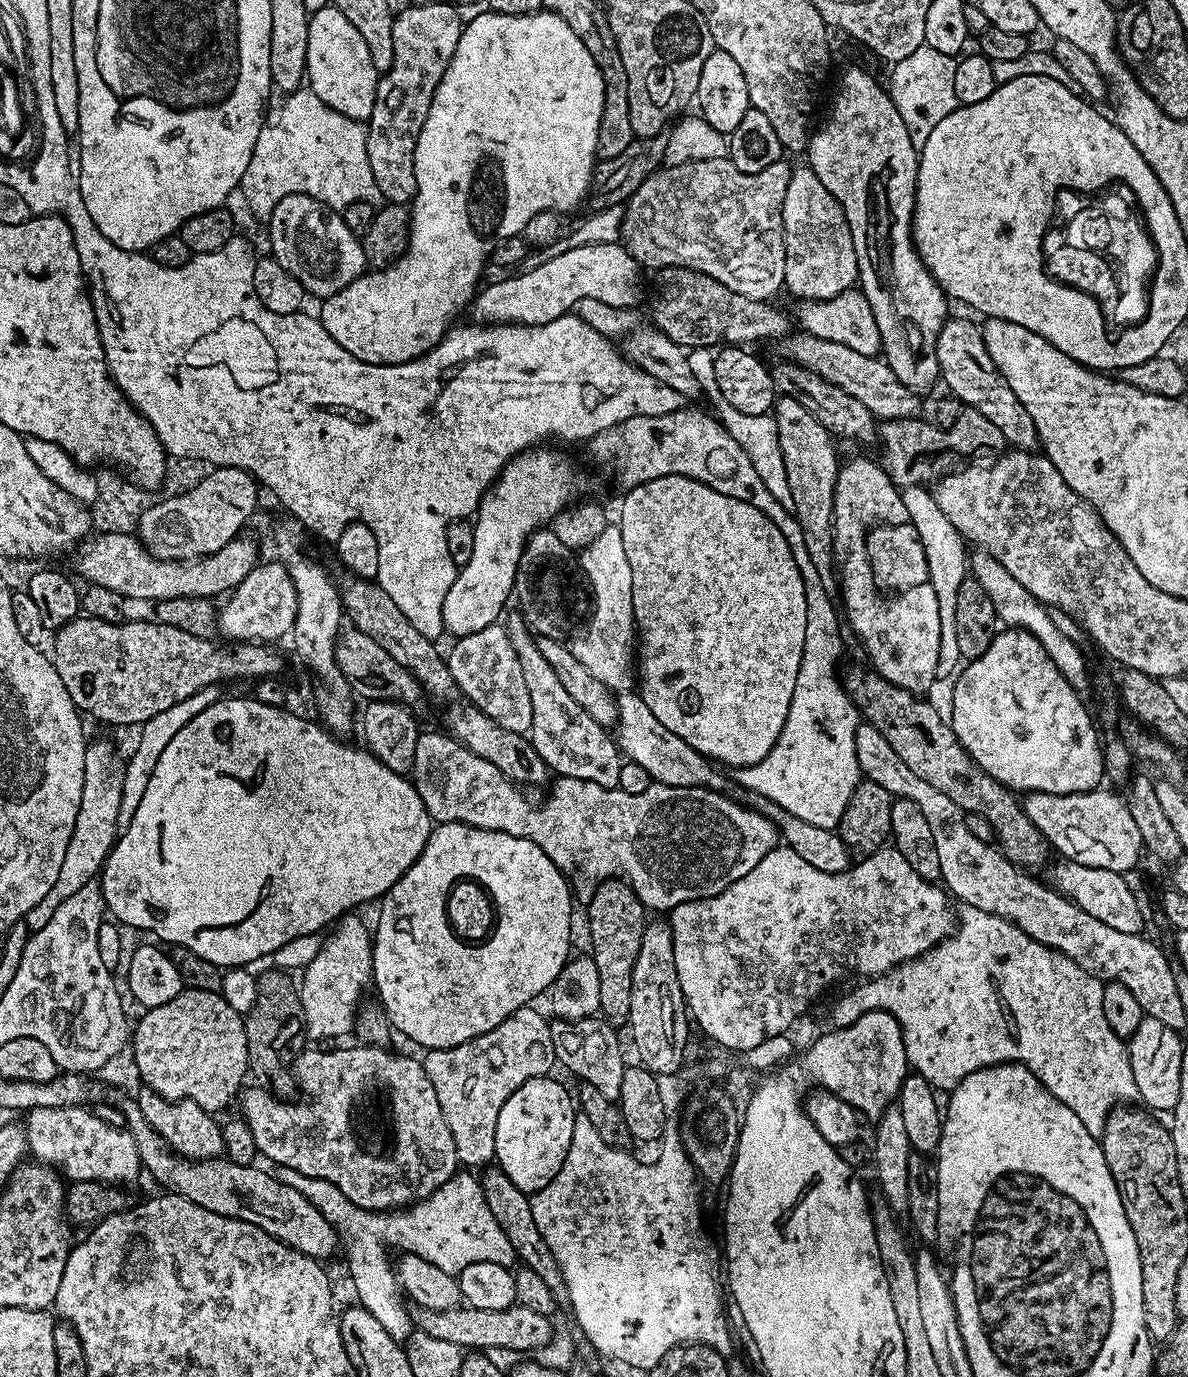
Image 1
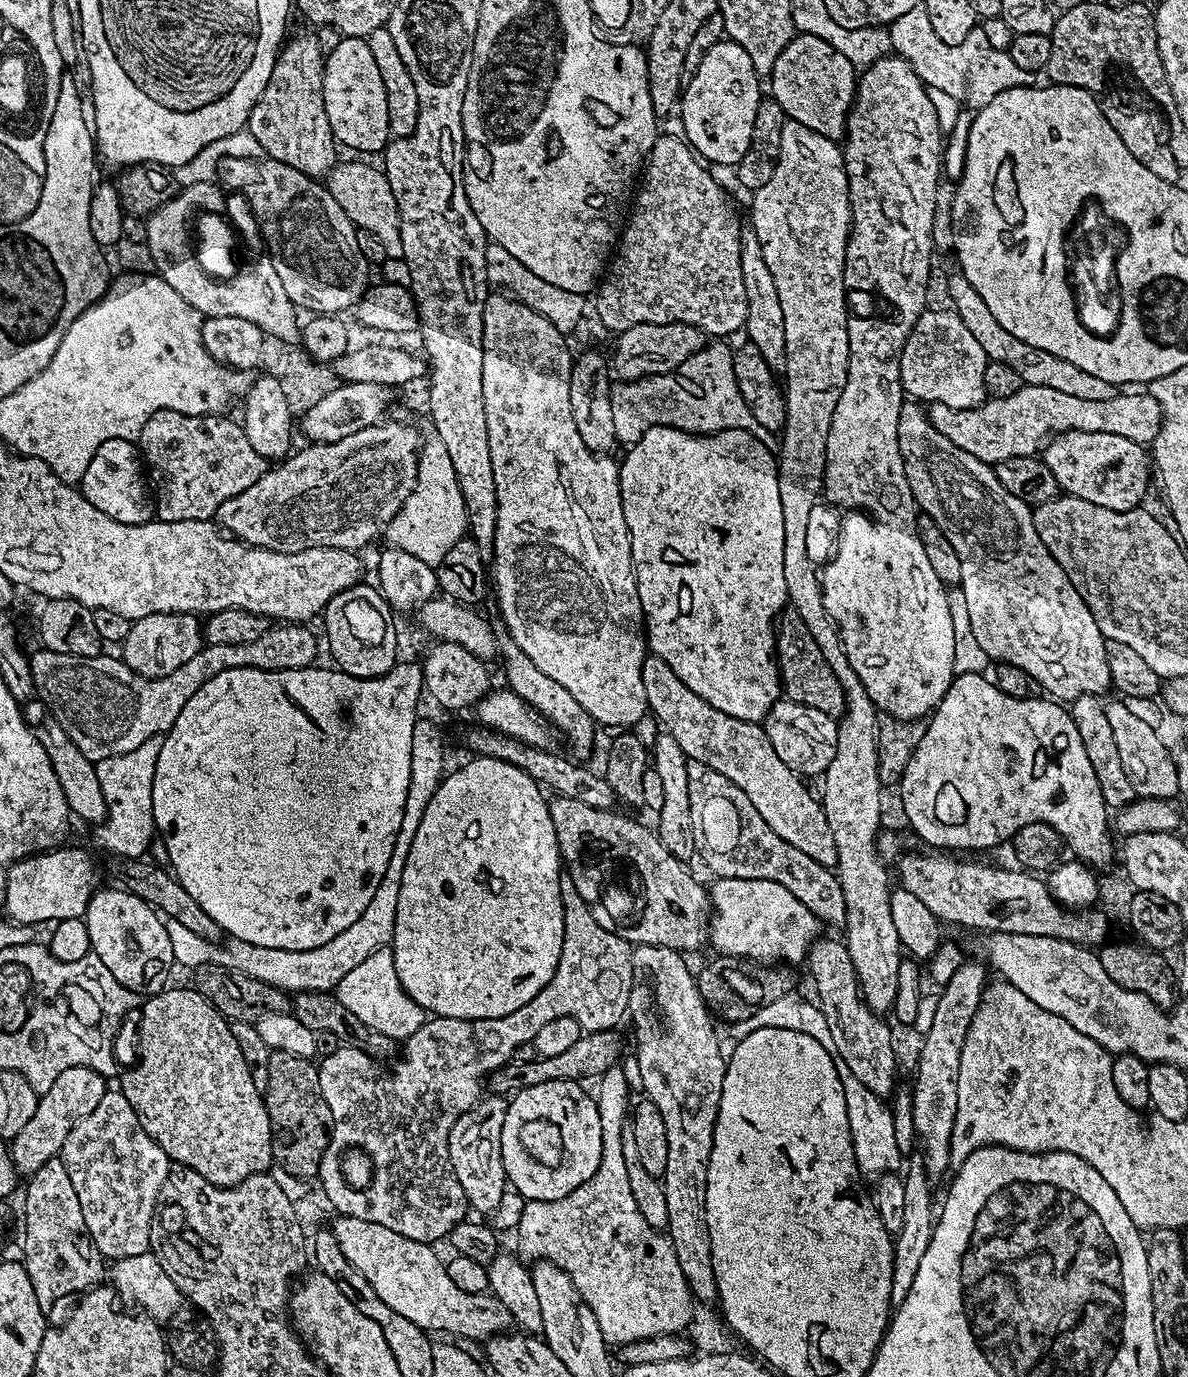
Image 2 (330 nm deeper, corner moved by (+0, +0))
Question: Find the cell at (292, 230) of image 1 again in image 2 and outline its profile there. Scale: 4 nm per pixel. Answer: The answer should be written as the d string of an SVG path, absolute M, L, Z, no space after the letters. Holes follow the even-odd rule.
M226 158L220 161L216 174L225 189L240 188L253 218L260 223L260 232L268 247L267 259L274 274L282 284L282 290L286 290L286 298L290 298L297 309L304 311L305 308L305 313L308 314L344 314L347 308L348 311L355 309L366 291L364 268L360 265L362 256L354 240L344 233L350 228L348 215L344 213L342 206L338 206L338 202L334 202L327 187L319 179L267 158Z

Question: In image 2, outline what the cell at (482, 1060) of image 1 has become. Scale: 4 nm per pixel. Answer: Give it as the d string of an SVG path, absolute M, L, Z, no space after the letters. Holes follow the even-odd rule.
M485 1095L469 1112L462 1114L450 1130L450 1163L473 1213L492 1212L504 1200L506 1177L502 1162L502 1122L506 1122L507 1109L505 1097Z

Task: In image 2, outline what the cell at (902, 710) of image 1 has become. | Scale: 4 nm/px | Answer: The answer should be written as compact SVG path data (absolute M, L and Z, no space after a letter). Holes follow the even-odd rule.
M785 607L778 617L776 630L776 664L780 667L780 683L787 699L810 706L814 710L822 710L822 714L833 718L844 715L844 691L842 682L838 682L838 674L830 670L830 662L822 658L822 650L818 650L806 622L798 615L798 610Z

